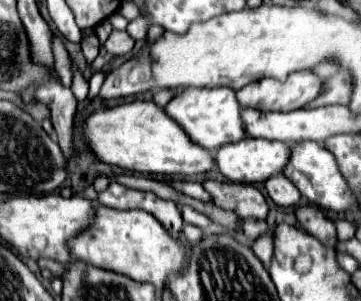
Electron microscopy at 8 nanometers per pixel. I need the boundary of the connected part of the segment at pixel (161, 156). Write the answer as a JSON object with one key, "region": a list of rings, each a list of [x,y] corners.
{"region":[[[132,101],[110,109],[100,109],[84,121],[84,139],[88,151],[106,165],[116,165],[138,173],[156,175],[196,175],[214,169],[212,151],[200,149],[172,121],[164,109],[152,101]]]}

